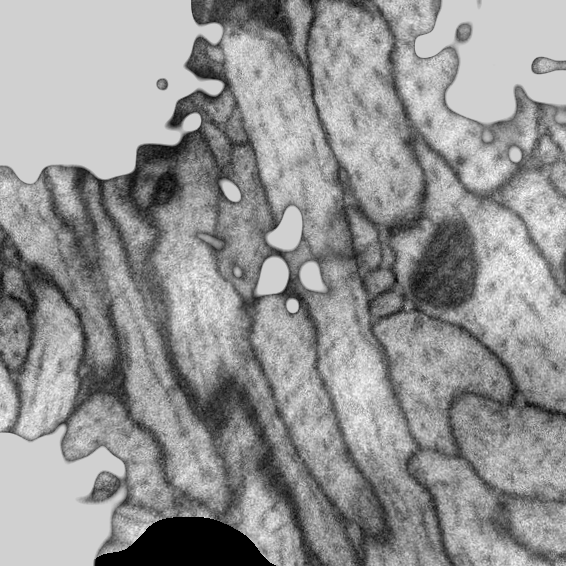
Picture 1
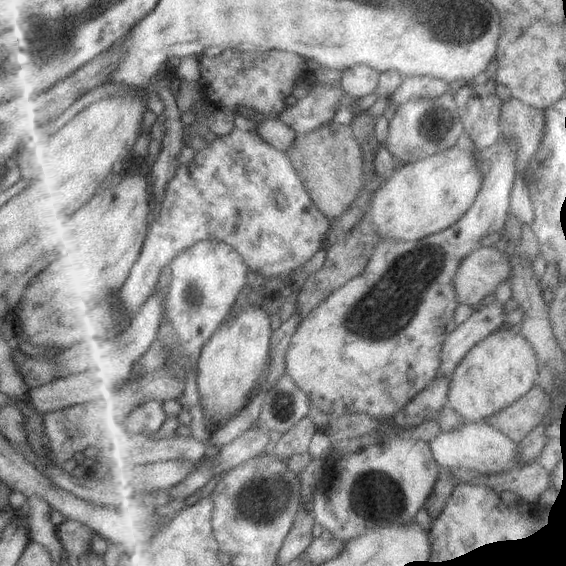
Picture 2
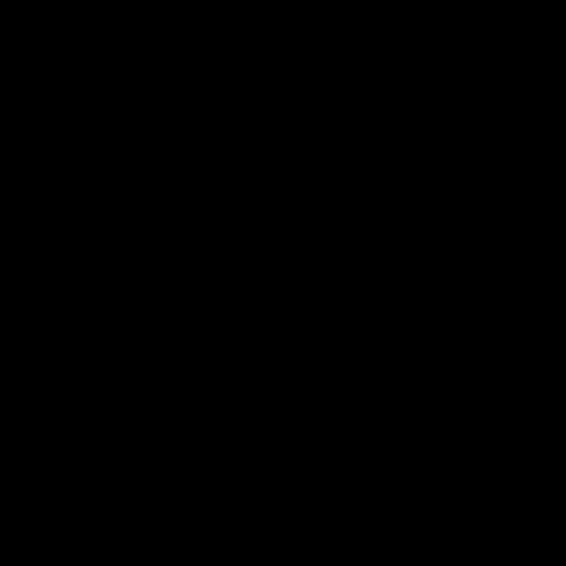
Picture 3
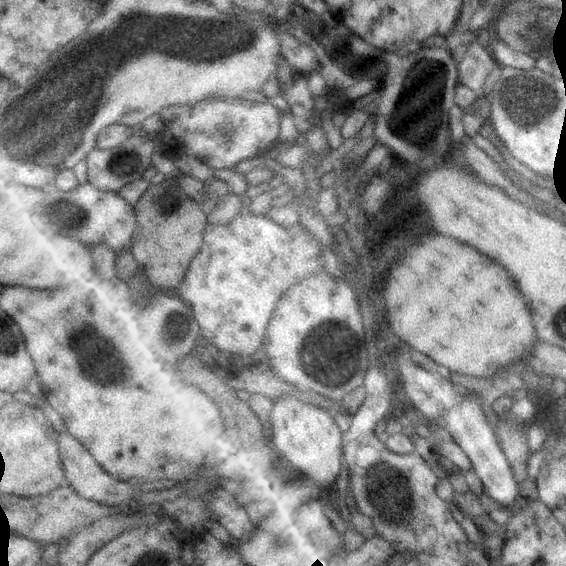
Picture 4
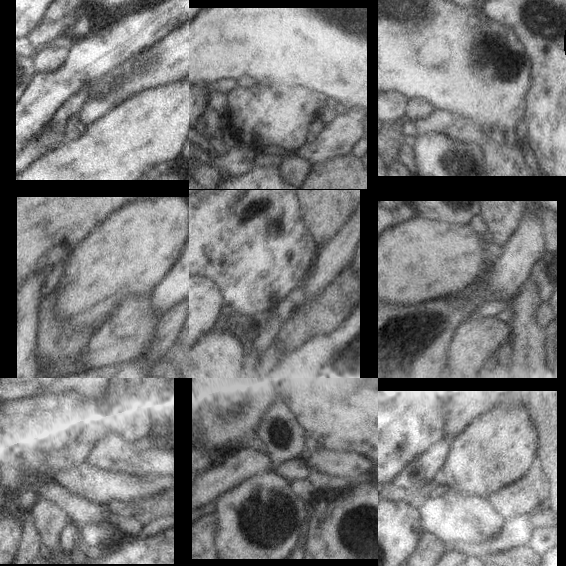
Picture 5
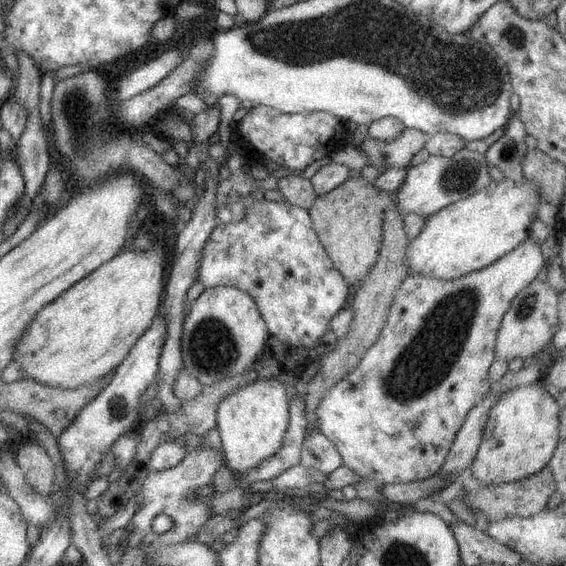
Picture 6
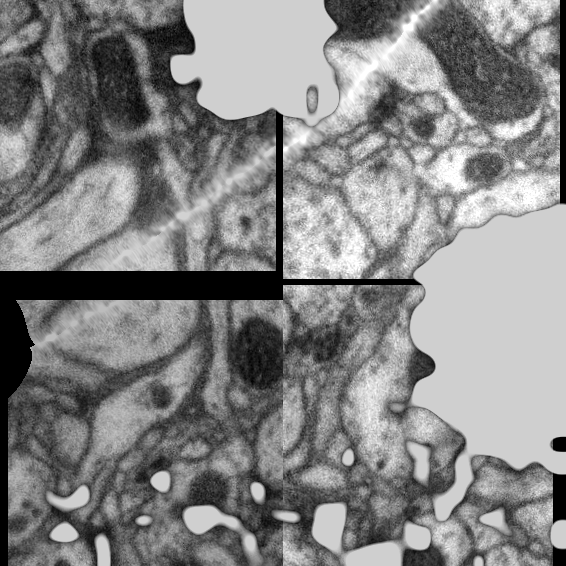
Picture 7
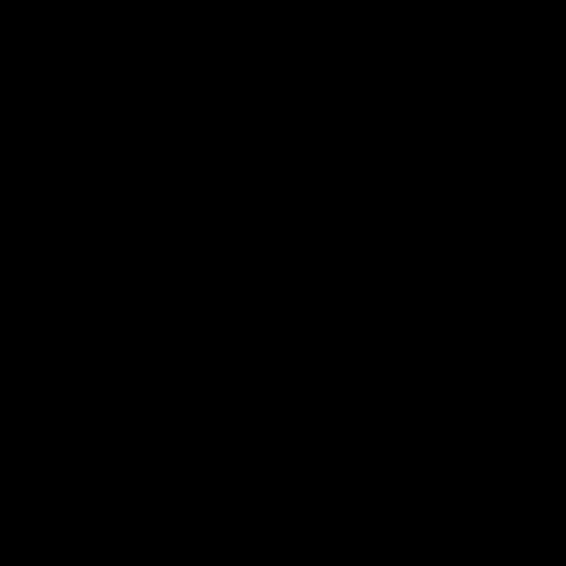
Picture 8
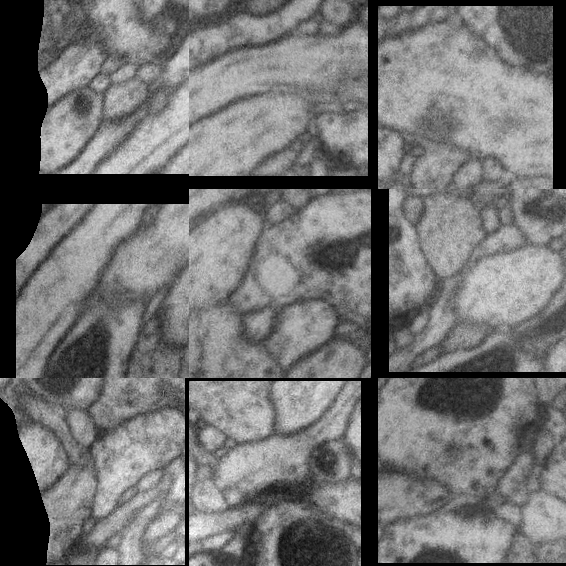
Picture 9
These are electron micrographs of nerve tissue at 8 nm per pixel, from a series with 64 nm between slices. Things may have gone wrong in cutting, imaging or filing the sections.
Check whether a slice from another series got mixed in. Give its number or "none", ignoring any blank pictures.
1

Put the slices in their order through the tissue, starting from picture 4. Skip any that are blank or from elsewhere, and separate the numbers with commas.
4, 7, 6, 2, 5, 9

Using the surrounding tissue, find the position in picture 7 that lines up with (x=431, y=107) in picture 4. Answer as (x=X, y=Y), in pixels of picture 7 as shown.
(x=109, y=93)

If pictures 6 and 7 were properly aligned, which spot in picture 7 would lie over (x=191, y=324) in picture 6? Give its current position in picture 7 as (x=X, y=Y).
(x=238, y=329)

